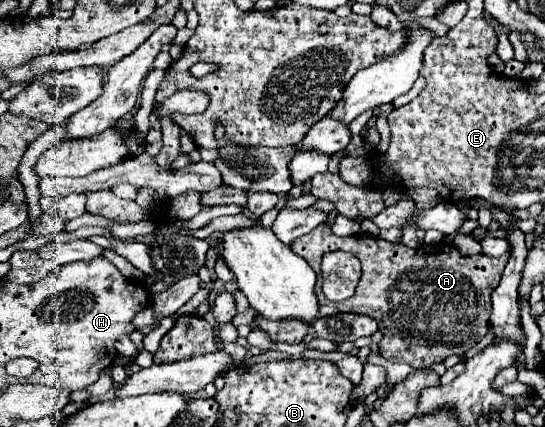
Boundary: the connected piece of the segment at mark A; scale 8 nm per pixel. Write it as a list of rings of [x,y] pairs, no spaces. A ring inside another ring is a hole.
[[[319,225],[311,233],[295,239],[291,249],[315,269],[315,293],[321,305],[319,317],[345,311],[373,317],[383,333],[379,353],[387,361],[409,363],[415,369],[445,361],[449,355],[465,355],[467,349],[487,333],[491,293],[507,263],[507,255],[487,257],[481,253],[465,257],[447,243],[423,243],[417,249],[409,249],[401,243],[389,243],[367,233],[359,233],[357,237],[337,237],[327,225]],[[331,251],[351,251],[363,265],[355,295],[341,303],[329,301],[321,291],[321,261],[323,255]]]

